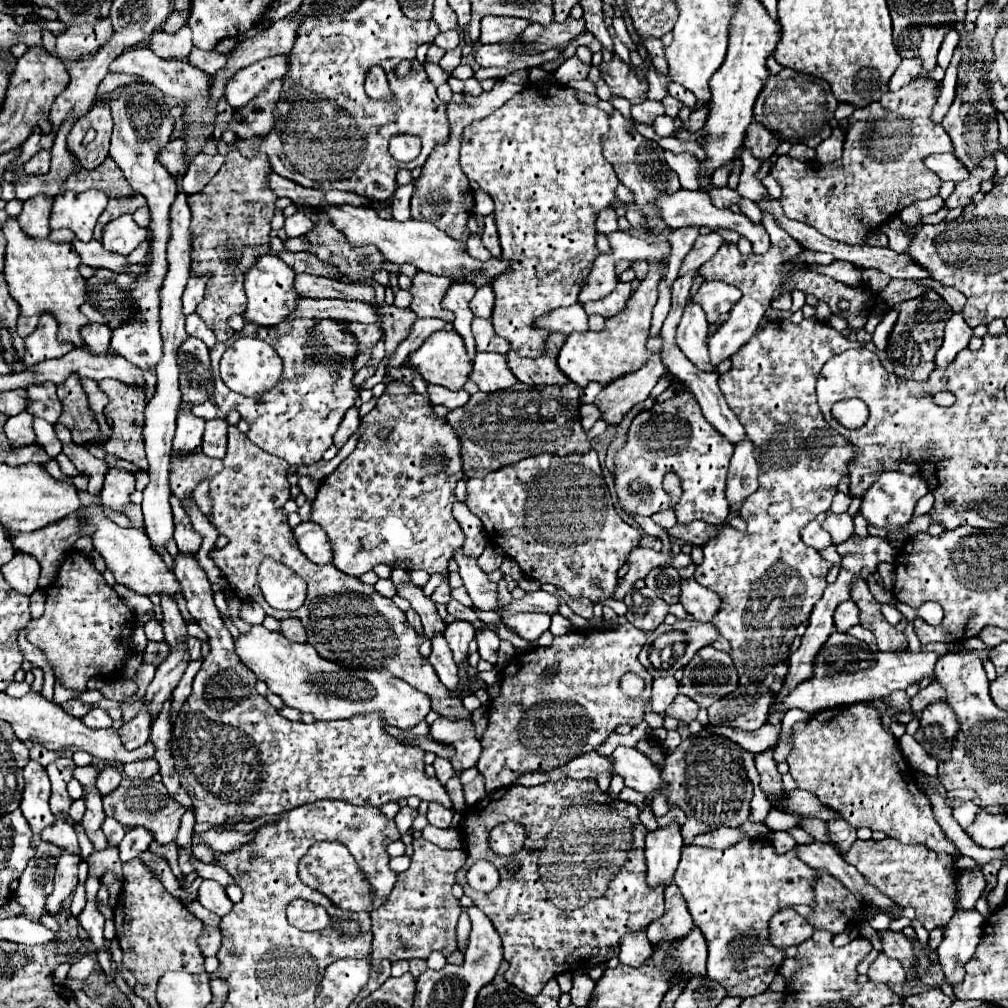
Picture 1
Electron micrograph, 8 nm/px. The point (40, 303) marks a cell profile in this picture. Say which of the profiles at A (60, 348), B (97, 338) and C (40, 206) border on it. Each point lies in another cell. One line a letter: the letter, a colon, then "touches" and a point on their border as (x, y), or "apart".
A: touches (58, 328)
B: touches (80, 334)
C: touches (26, 232)

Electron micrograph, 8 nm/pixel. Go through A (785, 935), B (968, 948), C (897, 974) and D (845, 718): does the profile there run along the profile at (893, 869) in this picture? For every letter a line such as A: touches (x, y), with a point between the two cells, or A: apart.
A: apart
B: touches (950, 919)
C: apart
D: touches (921, 844)

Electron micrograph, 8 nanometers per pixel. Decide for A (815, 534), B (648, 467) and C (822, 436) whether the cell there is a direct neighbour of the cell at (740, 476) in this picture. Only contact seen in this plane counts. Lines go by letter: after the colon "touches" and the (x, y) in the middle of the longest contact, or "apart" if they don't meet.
A: apart
B: touches (727, 475)
C: touches (758, 466)

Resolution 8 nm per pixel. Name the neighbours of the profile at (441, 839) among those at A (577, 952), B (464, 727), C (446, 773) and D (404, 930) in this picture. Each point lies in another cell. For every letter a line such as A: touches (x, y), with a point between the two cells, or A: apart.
A: touches (460, 837)
B: apart
C: apart
D: touches (439, 845)

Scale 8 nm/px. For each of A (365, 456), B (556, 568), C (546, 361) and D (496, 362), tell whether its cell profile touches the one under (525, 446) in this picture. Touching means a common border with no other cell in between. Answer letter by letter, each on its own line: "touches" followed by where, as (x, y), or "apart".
A: touches (460, 445)
B: touches (530, 456)
C: touches (542, 384)
D: touches (502, 389)

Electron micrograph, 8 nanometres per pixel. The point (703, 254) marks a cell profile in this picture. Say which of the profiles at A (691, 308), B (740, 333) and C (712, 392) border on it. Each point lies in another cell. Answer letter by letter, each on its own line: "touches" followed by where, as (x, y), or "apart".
A: apart
B: touches (712, 256)
C: touches (687, 271)

